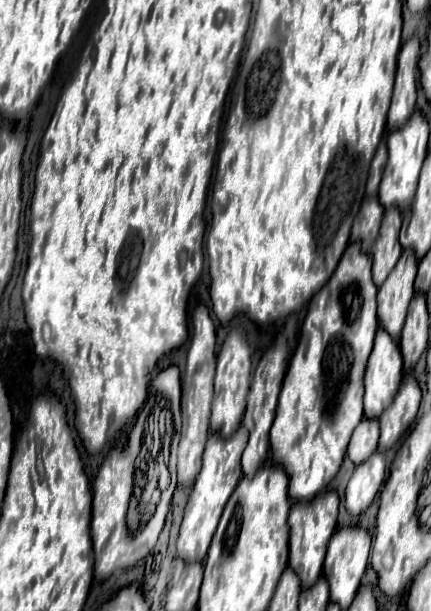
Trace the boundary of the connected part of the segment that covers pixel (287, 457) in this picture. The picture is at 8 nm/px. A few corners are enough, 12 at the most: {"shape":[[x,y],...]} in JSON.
{"shape":[[352,241],[312,297],[270,429],[290,499],[364,417],[376,285]]}

